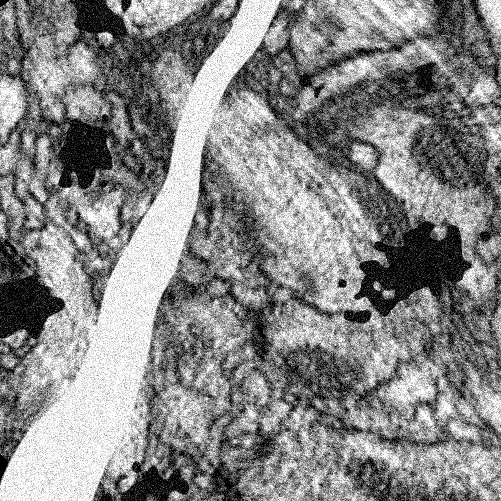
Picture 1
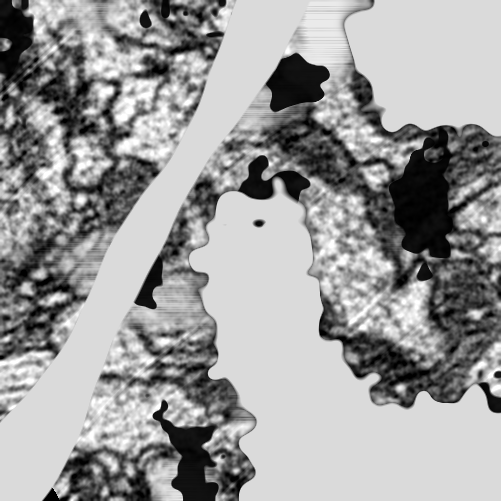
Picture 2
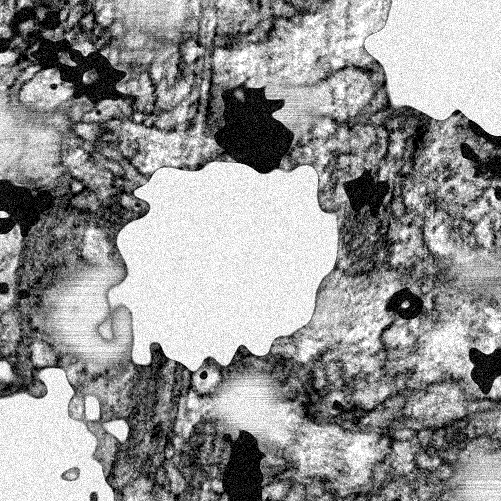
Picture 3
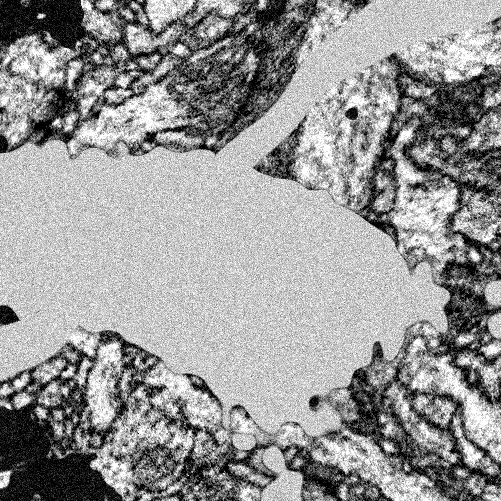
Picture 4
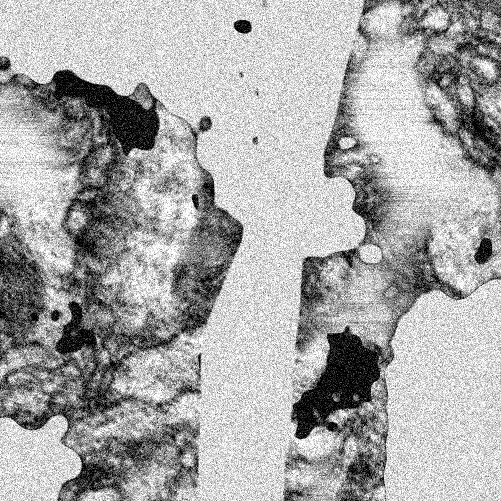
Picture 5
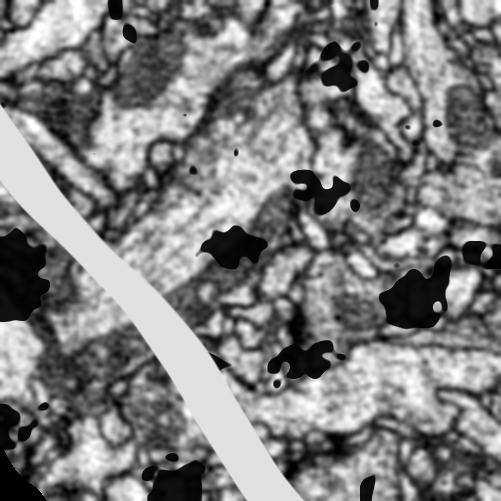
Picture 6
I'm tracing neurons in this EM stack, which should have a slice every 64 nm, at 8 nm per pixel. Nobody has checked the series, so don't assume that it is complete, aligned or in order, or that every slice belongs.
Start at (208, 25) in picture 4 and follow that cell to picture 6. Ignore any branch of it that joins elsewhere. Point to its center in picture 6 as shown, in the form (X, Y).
(115, 428)

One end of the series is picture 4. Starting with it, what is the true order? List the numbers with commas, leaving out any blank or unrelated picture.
4, 5, 6, 1, 2, 3

